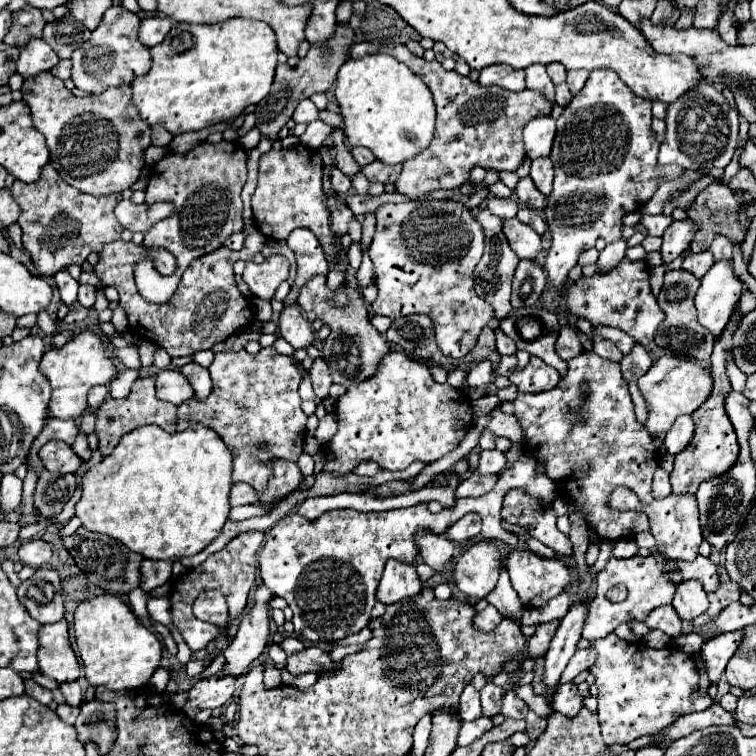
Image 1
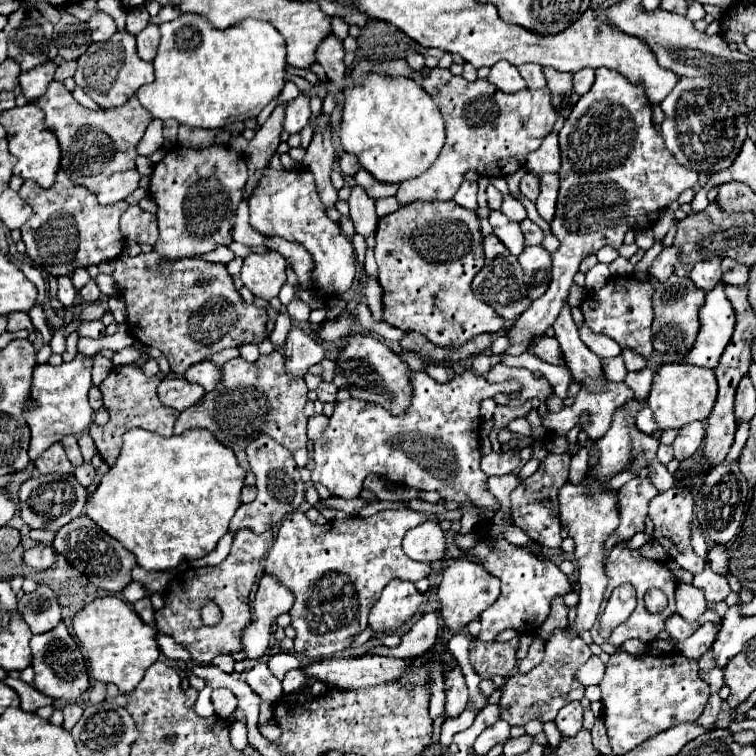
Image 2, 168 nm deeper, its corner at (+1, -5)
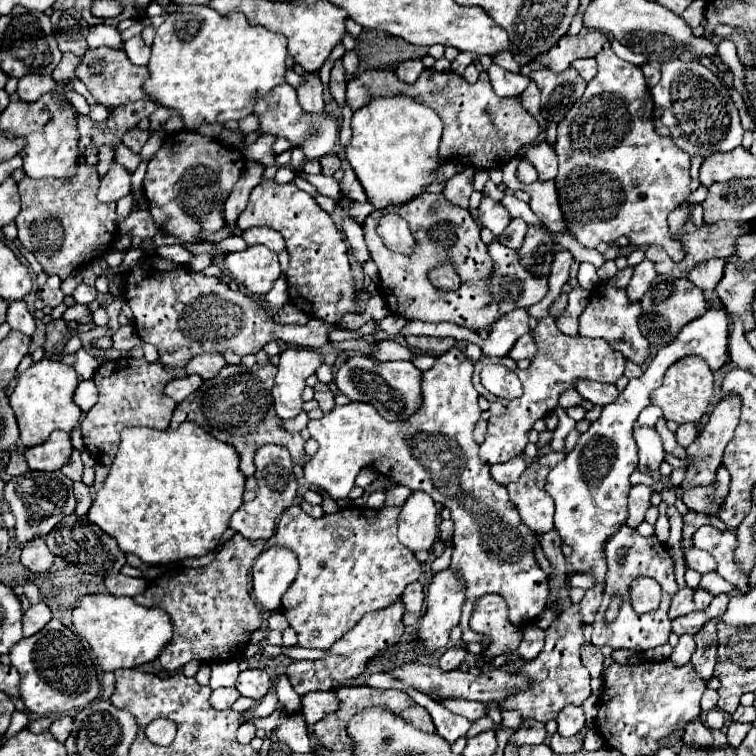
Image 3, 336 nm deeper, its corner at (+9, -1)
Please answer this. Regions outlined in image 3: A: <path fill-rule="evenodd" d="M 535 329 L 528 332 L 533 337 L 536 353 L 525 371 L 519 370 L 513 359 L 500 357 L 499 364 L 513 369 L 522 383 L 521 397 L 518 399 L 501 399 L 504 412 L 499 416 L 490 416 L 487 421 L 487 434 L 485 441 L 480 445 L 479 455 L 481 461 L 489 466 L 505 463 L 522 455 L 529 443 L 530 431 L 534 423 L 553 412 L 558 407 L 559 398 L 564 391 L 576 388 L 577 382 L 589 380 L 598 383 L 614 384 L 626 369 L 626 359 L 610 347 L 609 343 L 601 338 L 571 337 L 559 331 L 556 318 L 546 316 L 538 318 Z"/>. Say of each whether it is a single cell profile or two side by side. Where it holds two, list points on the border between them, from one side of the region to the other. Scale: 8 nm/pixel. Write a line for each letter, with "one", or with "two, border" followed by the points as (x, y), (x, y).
A: one

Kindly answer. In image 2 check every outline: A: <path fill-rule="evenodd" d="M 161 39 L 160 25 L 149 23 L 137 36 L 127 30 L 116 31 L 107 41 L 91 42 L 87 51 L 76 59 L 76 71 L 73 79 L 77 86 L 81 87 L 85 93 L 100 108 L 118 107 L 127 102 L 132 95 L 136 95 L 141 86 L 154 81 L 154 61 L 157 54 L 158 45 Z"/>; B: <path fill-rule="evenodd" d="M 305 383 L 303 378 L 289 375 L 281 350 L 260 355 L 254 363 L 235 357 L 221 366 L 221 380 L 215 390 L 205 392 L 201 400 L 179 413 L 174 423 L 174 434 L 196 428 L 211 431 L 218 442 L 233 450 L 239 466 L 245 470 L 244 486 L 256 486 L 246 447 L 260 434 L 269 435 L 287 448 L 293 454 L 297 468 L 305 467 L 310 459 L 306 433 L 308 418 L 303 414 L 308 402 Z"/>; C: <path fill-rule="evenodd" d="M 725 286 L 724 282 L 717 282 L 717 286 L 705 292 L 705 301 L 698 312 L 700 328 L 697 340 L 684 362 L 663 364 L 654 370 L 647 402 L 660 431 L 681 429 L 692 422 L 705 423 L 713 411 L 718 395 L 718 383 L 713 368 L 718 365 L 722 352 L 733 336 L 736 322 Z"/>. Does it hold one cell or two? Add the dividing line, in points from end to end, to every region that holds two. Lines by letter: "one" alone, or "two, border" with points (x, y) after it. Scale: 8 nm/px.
A: two, border (136, 36), (136, 53), (144, 60), (151, 62)
B: one
C: two, border (684, 362), (707, 366), (712, 369)

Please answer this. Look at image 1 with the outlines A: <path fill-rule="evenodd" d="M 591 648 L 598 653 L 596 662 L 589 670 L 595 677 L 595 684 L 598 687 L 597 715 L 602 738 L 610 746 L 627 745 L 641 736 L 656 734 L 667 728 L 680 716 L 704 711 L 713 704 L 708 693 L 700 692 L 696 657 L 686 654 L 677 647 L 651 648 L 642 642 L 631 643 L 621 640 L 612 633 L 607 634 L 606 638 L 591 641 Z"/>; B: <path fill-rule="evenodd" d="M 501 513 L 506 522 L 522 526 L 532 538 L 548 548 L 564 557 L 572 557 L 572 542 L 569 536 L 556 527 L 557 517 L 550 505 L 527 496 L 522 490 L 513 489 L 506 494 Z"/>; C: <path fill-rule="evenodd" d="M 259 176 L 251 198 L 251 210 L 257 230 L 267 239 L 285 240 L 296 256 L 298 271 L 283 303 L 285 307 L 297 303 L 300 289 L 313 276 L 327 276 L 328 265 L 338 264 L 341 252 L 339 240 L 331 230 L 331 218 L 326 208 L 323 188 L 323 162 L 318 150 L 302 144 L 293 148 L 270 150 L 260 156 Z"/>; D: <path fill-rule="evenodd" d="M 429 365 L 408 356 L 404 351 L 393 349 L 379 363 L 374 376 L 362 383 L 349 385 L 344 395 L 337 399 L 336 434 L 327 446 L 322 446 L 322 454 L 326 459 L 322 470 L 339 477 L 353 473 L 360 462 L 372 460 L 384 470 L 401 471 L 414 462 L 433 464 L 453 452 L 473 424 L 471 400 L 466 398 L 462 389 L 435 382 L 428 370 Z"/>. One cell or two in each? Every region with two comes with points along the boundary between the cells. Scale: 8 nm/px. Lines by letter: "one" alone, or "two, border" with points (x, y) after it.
A: one
B: one
C: two, border (284, 239), (294, 229), (306, 227), (317, 239), (328, 263)
D: one

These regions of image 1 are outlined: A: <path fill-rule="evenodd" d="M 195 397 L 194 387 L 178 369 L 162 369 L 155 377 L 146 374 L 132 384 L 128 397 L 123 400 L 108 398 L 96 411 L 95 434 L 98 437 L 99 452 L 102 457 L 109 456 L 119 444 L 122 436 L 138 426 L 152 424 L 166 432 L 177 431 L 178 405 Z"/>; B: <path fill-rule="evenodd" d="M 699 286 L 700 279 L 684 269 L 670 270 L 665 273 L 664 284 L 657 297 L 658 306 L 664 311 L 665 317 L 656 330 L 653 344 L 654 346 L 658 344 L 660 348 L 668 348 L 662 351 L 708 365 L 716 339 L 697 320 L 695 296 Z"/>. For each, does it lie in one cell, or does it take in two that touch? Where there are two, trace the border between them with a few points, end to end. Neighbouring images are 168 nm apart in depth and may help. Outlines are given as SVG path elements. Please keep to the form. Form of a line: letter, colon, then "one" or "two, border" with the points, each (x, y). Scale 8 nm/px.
A: two, border (155, 377), (155, 394), (160, 399), (174, 403), (177, 406)
B: one

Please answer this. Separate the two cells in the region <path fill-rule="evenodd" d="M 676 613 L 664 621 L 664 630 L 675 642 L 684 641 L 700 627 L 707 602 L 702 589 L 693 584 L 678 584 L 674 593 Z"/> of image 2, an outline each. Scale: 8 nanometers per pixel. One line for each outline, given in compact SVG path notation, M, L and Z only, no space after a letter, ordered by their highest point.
M678 584L674 598L676 612L686 623L700 622L707 607L702 589L695 587L693 584Z
M673 613L670 617L667 617L664 621L664 630L669 633L675 642L684 641L687 637L690 637L695 630L700 627L700 622L686 623L680 615Z

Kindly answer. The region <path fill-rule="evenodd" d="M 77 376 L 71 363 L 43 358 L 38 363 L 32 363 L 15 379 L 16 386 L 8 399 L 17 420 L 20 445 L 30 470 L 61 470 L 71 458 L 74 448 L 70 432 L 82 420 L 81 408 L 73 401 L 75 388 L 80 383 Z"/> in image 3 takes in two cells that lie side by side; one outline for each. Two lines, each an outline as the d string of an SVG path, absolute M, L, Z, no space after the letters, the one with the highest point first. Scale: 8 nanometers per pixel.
M43 358L32 363L24 373L17 375L15 388L8 396L20 431L20 445L23 448L34 447L45 443L53 431L71 432L82 420L81 408L73 401L75 388L80 383L74 366L69 362L61 362Z
M55 430L45 443L23 448L30 470L44 472L61 470L74 451L71 444L70 432Z

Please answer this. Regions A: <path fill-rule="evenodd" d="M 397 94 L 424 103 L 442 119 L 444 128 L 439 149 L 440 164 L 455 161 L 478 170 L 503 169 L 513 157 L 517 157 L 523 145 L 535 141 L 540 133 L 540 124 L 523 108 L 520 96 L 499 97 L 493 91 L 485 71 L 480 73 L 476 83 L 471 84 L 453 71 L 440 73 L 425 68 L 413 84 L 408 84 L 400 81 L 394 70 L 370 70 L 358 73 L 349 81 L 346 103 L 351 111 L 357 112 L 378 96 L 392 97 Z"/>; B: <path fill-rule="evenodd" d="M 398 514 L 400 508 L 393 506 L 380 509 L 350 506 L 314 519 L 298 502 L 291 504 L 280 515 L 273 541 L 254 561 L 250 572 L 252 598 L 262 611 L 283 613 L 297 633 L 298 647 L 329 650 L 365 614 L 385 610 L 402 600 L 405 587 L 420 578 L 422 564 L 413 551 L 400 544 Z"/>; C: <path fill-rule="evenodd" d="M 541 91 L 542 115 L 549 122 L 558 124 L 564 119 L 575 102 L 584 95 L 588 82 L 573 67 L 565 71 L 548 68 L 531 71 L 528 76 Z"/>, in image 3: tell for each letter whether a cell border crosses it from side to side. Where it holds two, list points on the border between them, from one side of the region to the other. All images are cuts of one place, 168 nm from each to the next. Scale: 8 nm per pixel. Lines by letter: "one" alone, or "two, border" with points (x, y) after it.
A: one
B: two, border (272, 542), (289, 548), (296, 555), (298, 562), (297, 572), (281, 598), (281, 610)
C: one

